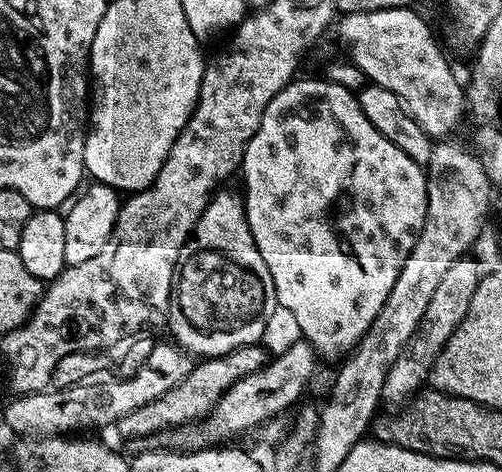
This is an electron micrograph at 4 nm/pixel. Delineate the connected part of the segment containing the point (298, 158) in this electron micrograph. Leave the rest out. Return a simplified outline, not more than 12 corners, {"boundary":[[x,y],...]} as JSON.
{"boundary":[[330,79],[240,176],[278,306],[349,356],[424,225],[423,164]]}

